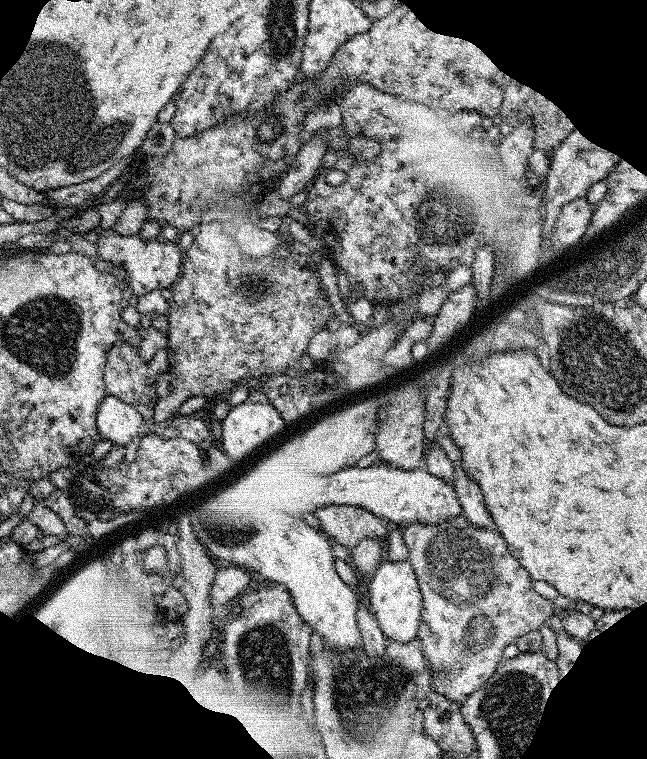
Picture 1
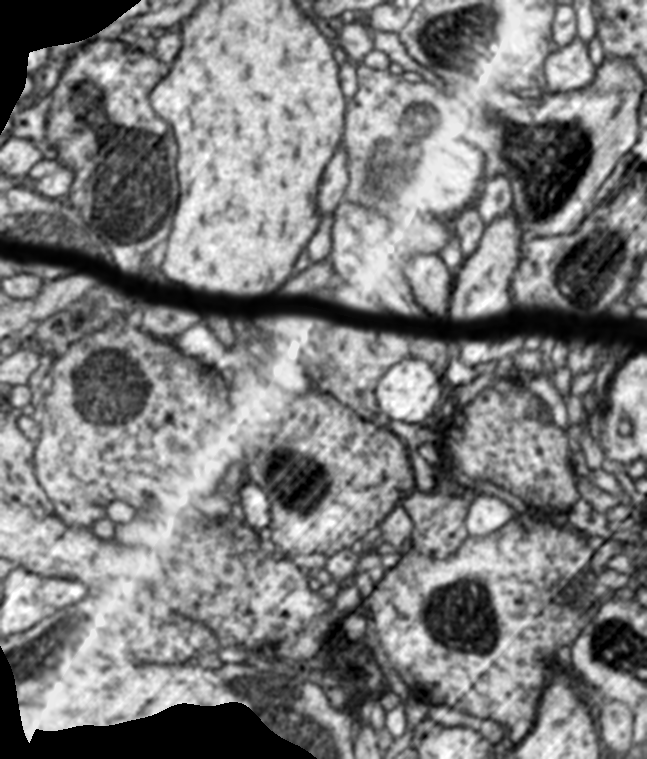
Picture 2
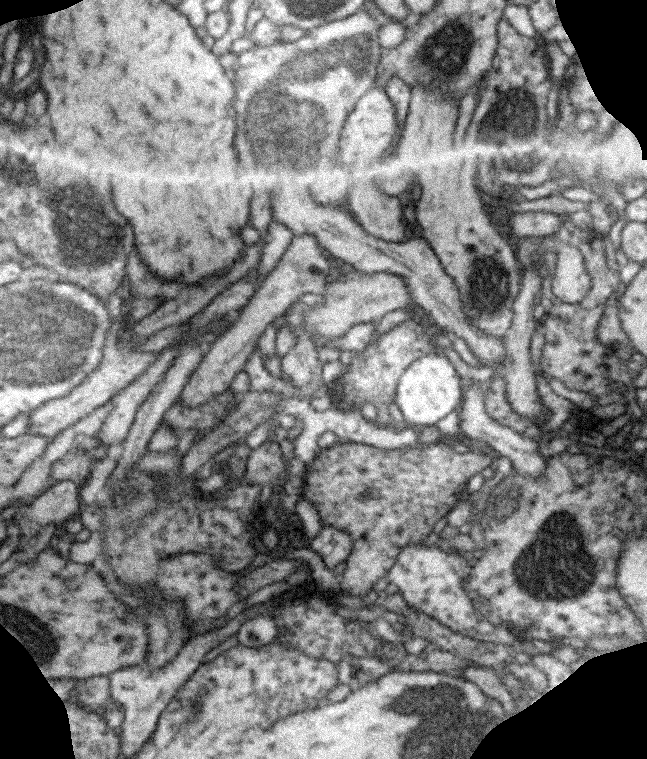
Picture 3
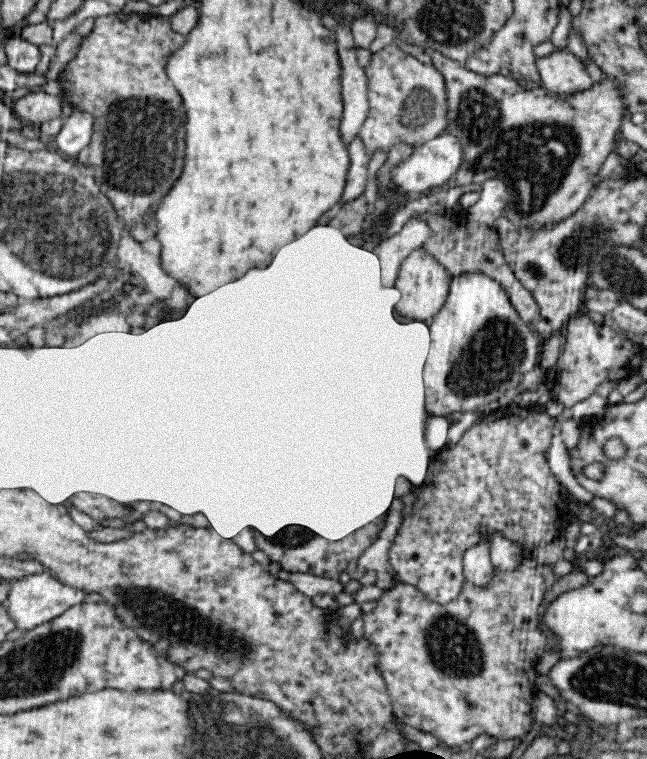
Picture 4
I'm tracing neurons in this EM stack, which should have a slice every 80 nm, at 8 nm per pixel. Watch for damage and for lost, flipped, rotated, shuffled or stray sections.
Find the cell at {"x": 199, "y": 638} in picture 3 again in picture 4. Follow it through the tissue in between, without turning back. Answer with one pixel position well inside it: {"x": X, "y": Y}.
{"x": 36, "y": 599}

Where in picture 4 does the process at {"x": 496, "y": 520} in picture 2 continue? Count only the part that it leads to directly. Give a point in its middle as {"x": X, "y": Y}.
{"x": 478, "y": 570}

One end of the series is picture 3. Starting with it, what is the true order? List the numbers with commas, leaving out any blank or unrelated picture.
3, 1, 2, 4

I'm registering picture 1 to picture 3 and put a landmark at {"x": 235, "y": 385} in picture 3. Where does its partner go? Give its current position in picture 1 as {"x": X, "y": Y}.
{"x": 421, "y": 345}

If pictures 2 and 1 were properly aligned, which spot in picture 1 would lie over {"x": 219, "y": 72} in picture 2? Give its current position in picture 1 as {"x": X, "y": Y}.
{"x": 638, "y": 500}

